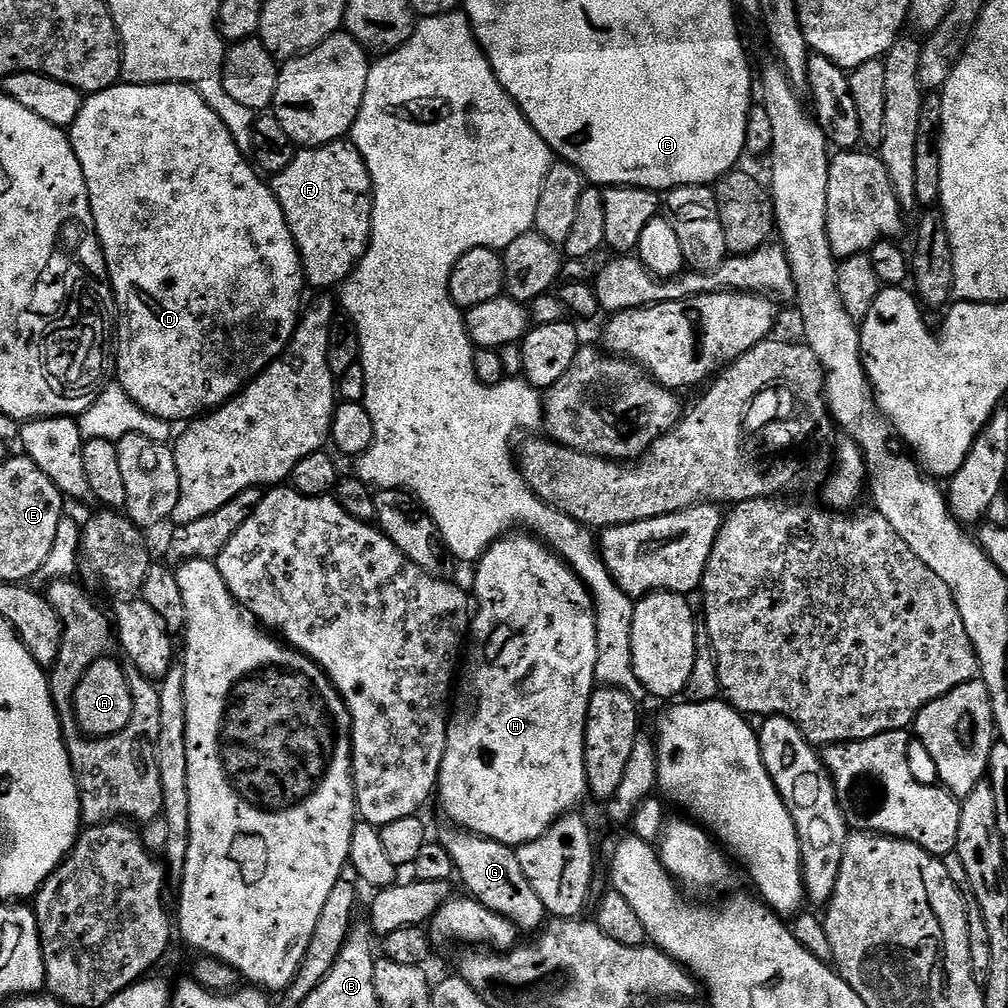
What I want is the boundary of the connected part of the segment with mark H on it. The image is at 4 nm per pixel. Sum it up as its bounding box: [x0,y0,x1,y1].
[438,534,598,846]

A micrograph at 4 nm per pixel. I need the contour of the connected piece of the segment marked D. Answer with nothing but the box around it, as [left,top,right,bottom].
[70,82,306,422]

